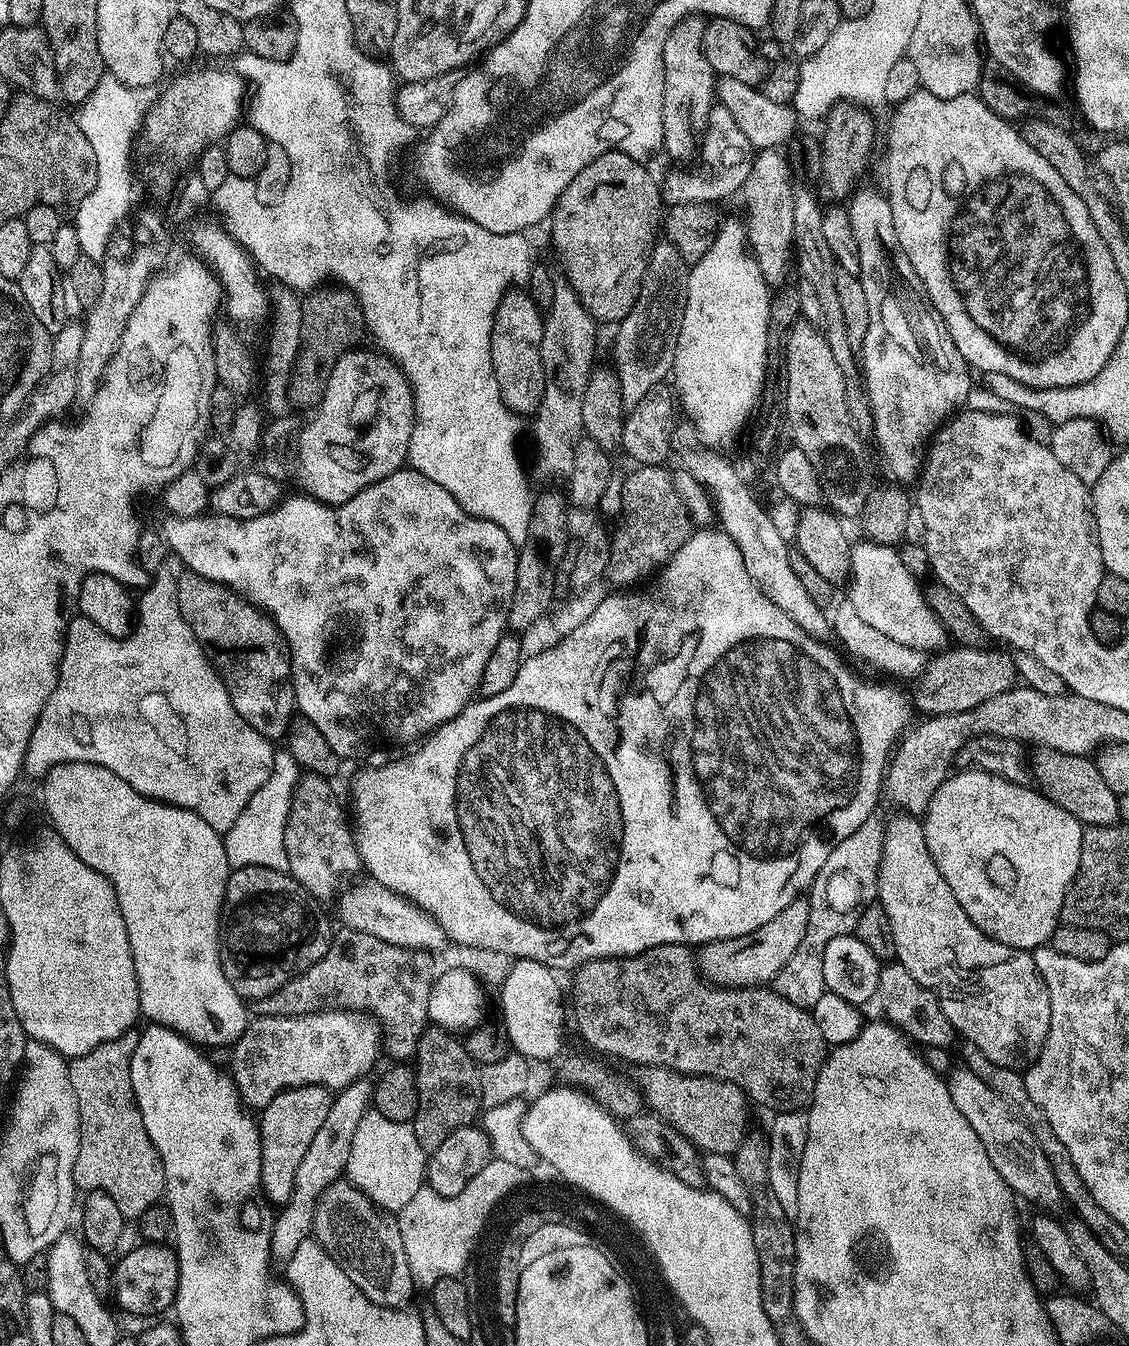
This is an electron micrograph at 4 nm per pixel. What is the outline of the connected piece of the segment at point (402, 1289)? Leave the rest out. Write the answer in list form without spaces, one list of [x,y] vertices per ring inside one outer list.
[[[337,1182],[324,1192],[314,1218],[314,1236],[342,1266],[346,1278],[357,1281],[364,1276],[362,1291],[370,1302],[397,1310],[409,1307],[414,1277],[397,1217],[377,1208],[354,1184]]]

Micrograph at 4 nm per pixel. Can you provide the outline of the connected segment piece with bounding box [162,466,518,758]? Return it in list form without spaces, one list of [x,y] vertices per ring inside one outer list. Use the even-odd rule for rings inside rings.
[[[410,466],[402,467],[394,474],[374,482],[341,504],[324,504],[307,494],[299,495],[292,496],[289,500],[281,499],[266,514],[249,520],[215,514],[165,515],[164,528],[162,527],[164,542],[168,545],[169,553],[173,557],[176,555],[187,571],[197,572],[207,580],[228,585],[276,621],[292,655],[292,685],[296,691],[299,715],[318,726],[322,738],[330,742],[330,750],[334,750],[336,756],[347,758],[358,755],[375,738],[376,728],[388,740],[414,740],[418,736],[422,738],[435,732],[467,709],[477,695],[482,670],[486,670],[486,662],[494,646],[498,646],[506,634],[508,608],[512,604],[516,585],[517,545],[506,538],[506,530],[502,530],[502,526],[494,526],[494,522],[471,516],[449,492],[438,486],[438,482],[430,482],[426,474],[418,474]]]

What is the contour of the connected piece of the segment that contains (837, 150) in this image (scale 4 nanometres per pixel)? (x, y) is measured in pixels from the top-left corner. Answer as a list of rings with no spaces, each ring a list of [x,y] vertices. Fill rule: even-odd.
[[[840,100],[828,111],[826,117],[828,125],[824,128],[824,136],[822,135],[824,145],[822,178],[818,185],[819,195],[825,201],[840,202],[851,197],[858,182],[856,180],[863,174],[864,167],[868,164],[868,155],[876,144],[876,120],[871,114],[873,113],[867,107],[850,100]]]

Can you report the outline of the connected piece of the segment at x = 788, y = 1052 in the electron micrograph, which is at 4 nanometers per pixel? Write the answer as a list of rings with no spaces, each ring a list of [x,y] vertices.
[[[663,944],[654,946],[645,952],[636,952],[632,956],[600,956],[597,960],[591,960],[581,964],[575,969],[572,980],[572,1006],[570,1002],[570,1016],[576,1019],[576,1028],[580,1036],[589,1044],[593,1053],[604,1058],[617,1056],[628,1064],[640,1064],[649,1068],[667,1068],[669,1072],[681,1072],[687,1076],[709,1076],[712,1080],[725,1080],[734,1086],[738,1086],[747,1094],[753,1105],[761,1104],[764,1108],[773,1108],[773,1113],[794,1112],[807,1109],[812,1103],[814,1086],[818,1082],[818,1074],[824,1065],[826,1045],[822,1033],[815,1024],[811,1011],[806,1008],[794,1006],[794,1002],[786,1002],[768,986],[757,986],[755,988],[731,988],[721,987],[709,982],[702,975],[701,965],[691,947],[687,944]]]

